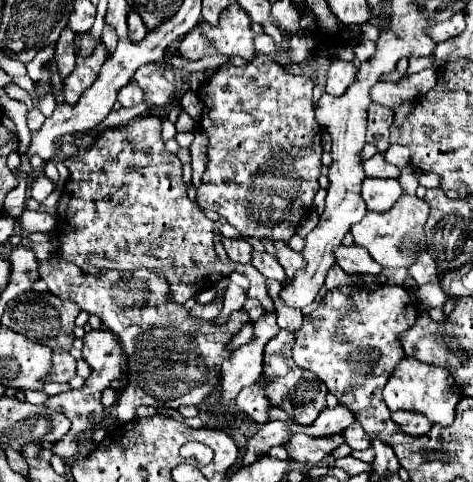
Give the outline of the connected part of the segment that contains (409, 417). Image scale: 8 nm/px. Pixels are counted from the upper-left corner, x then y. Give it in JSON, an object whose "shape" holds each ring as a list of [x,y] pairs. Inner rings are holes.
{"shape":[[[392,412],[392,420],[410,436],[422,436],[432,428],[432,422],[420,412]]]}

